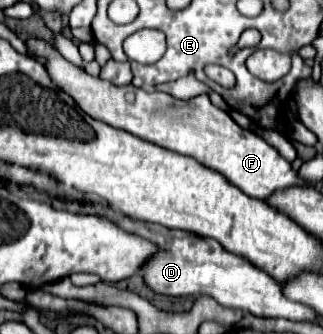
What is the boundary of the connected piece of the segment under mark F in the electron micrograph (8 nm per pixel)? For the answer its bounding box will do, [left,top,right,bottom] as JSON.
[25,36,305,200]

